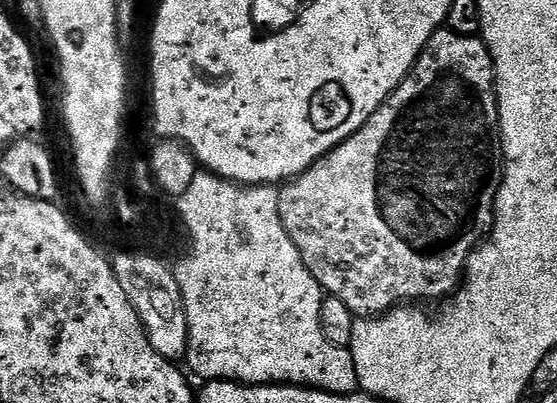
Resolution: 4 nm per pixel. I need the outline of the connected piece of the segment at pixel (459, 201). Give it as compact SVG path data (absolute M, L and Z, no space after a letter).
M446 27L438 29L421 51L411 74L385 99L385 103L349 139L313 163L299 177L293 177L279 189L279 214L289 239L301 251L305 267L317 279L324 294L341 299L356 318L381 317L390 309L408 303L442 302L459 288L471 253L483 244L495 225L495 204L503 182L503 135L499 131L499 100L495 94L495 68L482 36L461 35Z

